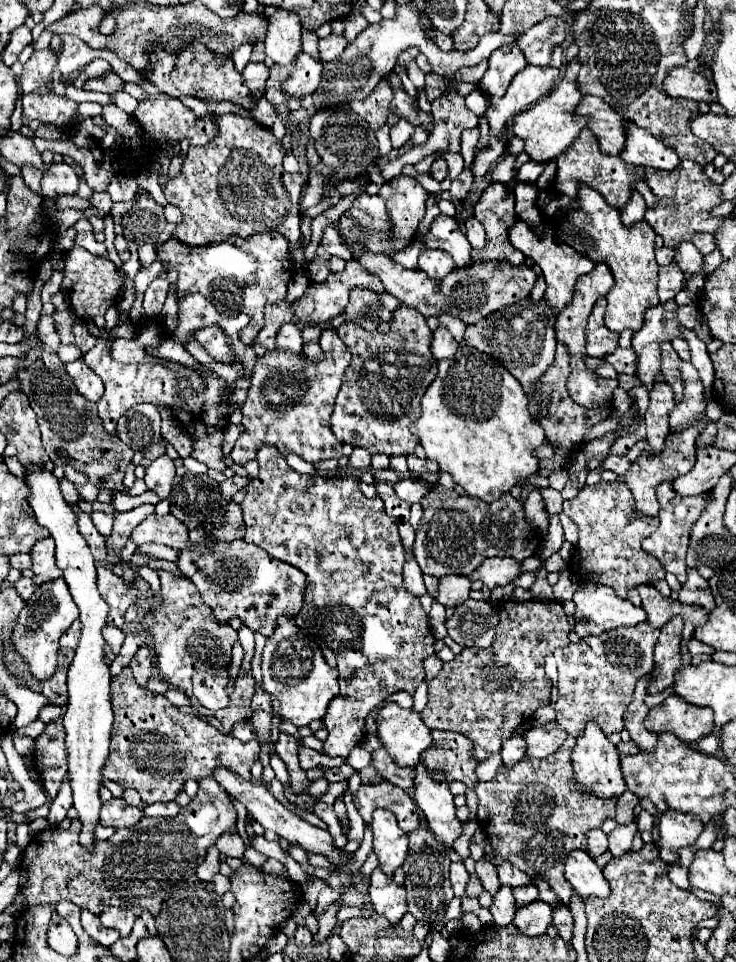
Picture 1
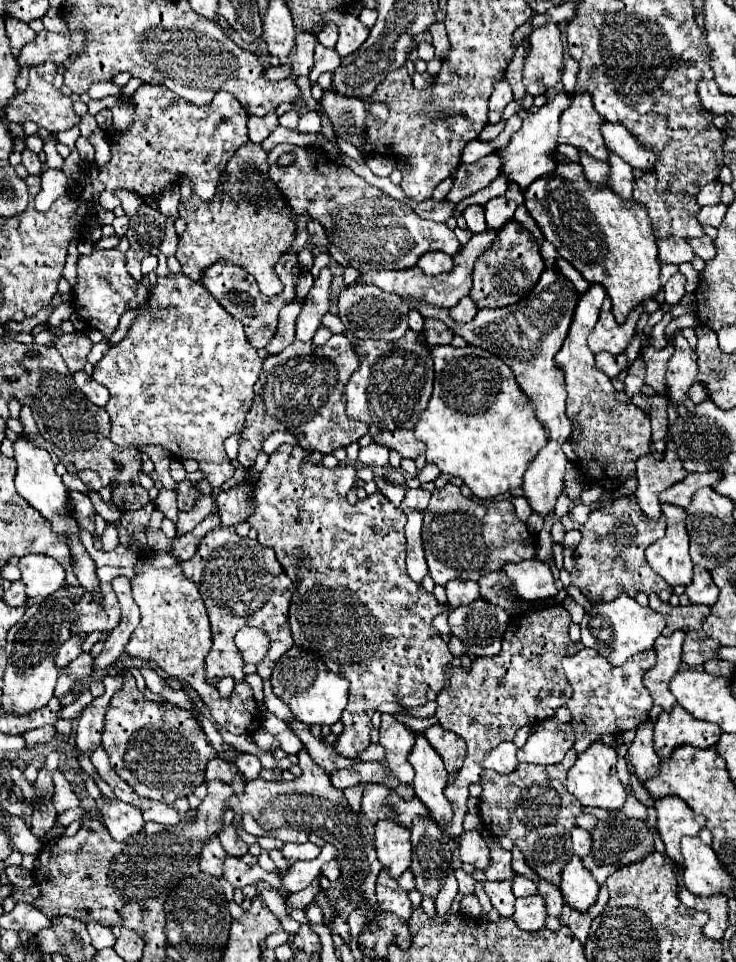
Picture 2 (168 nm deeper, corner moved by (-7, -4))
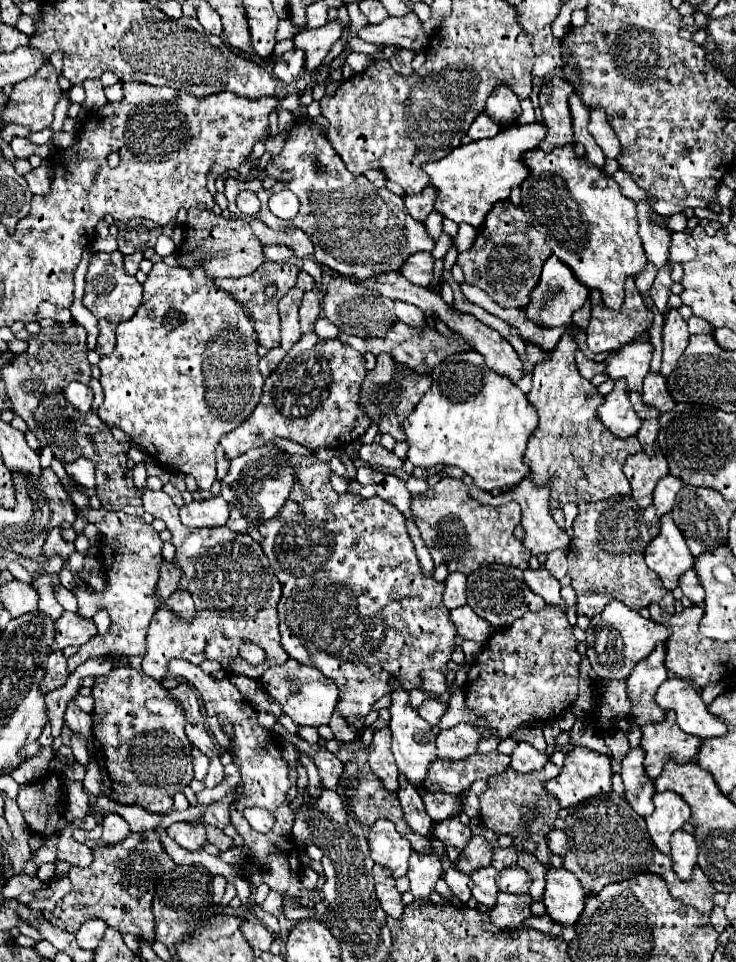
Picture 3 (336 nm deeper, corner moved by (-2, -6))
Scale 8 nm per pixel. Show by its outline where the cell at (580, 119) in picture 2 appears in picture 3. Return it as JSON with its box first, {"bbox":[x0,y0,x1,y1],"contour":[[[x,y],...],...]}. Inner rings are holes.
{"bbox":[538,74,574,152],"contour":[[[558,74],[540,88],[538,104],[542,112],[542,122],[548,128],[548,134],[538,148],[544,152],[550,152],[552,148],[574,142],[572,116],[568,110],[568,96],[572,94],[572,90],[574,88],[566,82],[566,78]]]}

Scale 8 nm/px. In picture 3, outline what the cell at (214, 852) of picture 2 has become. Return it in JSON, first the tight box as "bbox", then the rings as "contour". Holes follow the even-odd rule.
{"bbox":[168,822,206,850],"contour":[[[174,822],[168,828],[168,836],[176,840],[186,850],[202,850],[206,840],[206,830],[202,824],[188,824],[188,822]]]}

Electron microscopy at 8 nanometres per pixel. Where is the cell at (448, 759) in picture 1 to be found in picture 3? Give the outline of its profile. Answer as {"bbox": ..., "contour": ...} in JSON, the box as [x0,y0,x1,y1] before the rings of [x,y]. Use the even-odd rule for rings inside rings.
{"bbox":[436,724,480,760],"contour":[[[458,724],[450,730],[442,730],[436,738],[438,746],[438,758],[450,758],[460,760],[478,750],[480,732],[472,724]]]}

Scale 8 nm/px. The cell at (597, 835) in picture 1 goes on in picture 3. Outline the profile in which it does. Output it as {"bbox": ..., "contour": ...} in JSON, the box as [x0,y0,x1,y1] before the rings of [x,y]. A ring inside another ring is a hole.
{"bbox":[548,830,568,854],"contour":[[[550,830],[548,834],[548,846],[550,846],[550,852],[552,854],[566,854],[568,852],[568,840],[566,840],[566,834],[564,830]]]}

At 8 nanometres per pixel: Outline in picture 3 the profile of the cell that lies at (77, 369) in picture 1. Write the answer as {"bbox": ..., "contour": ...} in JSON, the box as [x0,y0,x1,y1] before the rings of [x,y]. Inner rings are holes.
{"bbox":[64,382,92,414],"contour":[[[70,382],[68,388],[64,390],[64,396],[68,400],[68,404],[72,404],[76,410],[80,410],[82,414],[90,412],[92,408],[92,390],[86,384],[80,382]]]}

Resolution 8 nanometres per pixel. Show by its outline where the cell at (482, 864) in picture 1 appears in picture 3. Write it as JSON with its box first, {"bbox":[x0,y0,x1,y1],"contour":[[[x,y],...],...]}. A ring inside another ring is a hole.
{"bbox":[430,818,472,850],"contour":[[[446,818],[446,820],[438,822],[438,824],[434,824],[430,832],[432,832],[432,836],[438,838],[444,846],[452,846],[452,844],[454,844],[458,850],[462,850],[462,848],[468,844],[468,840],[472,838],[470,828],[464,826],[458,818]]]}

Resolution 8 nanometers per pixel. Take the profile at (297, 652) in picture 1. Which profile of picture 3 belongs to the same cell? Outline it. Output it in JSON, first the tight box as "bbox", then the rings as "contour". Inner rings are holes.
{"bbox":[264,658,338,726],"contour":[[[288,658],[280,666],[272,666],[264,672],[264,690],[274,696],[274,700],[282,706],[282,712],[288,714],[298,726],[324,726],[330,722],[332,712],[338,702],[338,688],[334,680],[326,678],[320,670],[300,664],[292,658]]]}

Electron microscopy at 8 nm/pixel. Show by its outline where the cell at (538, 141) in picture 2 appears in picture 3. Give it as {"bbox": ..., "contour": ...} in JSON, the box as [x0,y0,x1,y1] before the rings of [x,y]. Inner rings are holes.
{"bbox":[422,122,546,226],"contour":[[[542,122],[526,126],[516,124],[506,130],[500,130],[498,136],[490,140],[478,140],[466,146],[458,146],[442,160],[422,164],[422,170],[430,178],[430,186],[436,190],[434,210],[456,224],[466,222],[470,226],[482,226],[492,204],[498,200],[506,200],[510,196],[512,186],[522,184],[522,178],[526,178],[528,168],[520,156],[526,150],[538,148],[544,136],[546,126]]]}

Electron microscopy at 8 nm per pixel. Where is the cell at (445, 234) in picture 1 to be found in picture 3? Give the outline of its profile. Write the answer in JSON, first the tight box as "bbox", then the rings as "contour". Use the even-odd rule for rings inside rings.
{"bbox":[224,120,434,280],"contour":[[[308,120],[298,122],[298,126],[292,126],[286,136],[286,146],[282,154],[274,158],[262,172],[258,172],[254,180],[240,182],[236,178],[228,178],[224,194],[230,202],[228,210],[240,220],[262,220],[268,228],[282,232],[302,230],[306,236],[310,236],[314,244],[314,260],[346,278],[362,280],[378,276],[380,272],[398,272],[402,262],[410,254],[434,248],[434,240],[430,240],[430,236],[426,234],[424,224],[416,222],[408,214],[404,200],[388,192],[386,188],[374,186],[366,176],[350,174],[342,164],[342,158],[338,158],[338,152],[330,146],[326,130]],[[316,160],[322,162],[320,172],[316,172]],[[284,170],[292,172],[294,176],[290,184],[284,184],[280,180]],[[268,176],[272,176],[276,184],[270,190],[264,190],[262,180]],[[242,190],[254,192],[260,200],[260,210],[252,216],[242,214],[236,206],[236,196]],[[278,190],[292,190],[298,196],[300,212],[294,220],[280,220],[268,210],[268,200]]]}

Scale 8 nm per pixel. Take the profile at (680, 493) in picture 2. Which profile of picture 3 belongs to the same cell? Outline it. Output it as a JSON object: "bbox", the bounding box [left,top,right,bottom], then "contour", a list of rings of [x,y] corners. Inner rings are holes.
{"bbox":[654,474,682,516],"contour":[[[670,474],[658,482],[658,486],[654,488],[654,508],[658,516],[664,516],[666,512],[672,510],[674,498],[680,488],[682,488],[682,480]]]}

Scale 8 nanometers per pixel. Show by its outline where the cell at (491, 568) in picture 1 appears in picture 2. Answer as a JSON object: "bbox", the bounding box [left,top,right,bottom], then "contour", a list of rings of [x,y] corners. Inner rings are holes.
{"bbox":[501,558,557,600],"contour":[[[537,558],[523,560],[519,564],[505,564],[501,570],[523,600],[543,600],[557,594],[549,566]]]}

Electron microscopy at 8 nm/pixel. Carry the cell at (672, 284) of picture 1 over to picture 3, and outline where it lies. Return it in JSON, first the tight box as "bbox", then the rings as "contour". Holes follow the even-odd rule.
{"bbox":[648,266,672,314],"contour":[[[666,266],[666,270],[658,270],[658,276],[652,284],[652,288],[648,290],[648,298],[654,300],[656,308],[660,310],[660,314],[664,314],[668,310],[668,296],[670,296],[670,286],[672,286],[672,278],[670,278],[670,268]]]}

